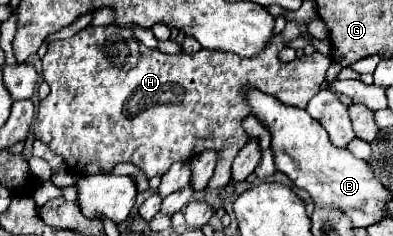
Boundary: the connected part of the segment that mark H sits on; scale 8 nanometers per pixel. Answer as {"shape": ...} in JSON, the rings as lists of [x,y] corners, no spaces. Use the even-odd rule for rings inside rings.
{"shape":[[[114,24],[86,26],[72,38],[48,44],[48,50],[42,58],[42,78],[50,84],[50,94],[38,106],[34,136],[48,144],[52,152],[62,156],[70,172],[76,176],[112,174],[116,164],[130,162],[138,166],[150,180],[154,176],[162,176],[178,160],[190,160],[204,150],[214,150],[218,154],[218,162],[207,187],[222,188],[230,180],[230,164],[234,156],[246,142],[252,140],[242,128],[242,120],[254,114],[246,100],[246,90],[256,88],[278,98],[282,104],[296,108],[306,108],[310,98],[320,90],[332,62],[328,56],[312,52],[288,64],[278,60],[278,50],[292,38],[300,36],[304,30],[306,28],[298,24],[286,24],[286,30],[274,36],[260,54],[240,58],[230,52],[206,50],[170,56],[162,54],[160,50],[146,48],[128,28],[118,28]]]}

